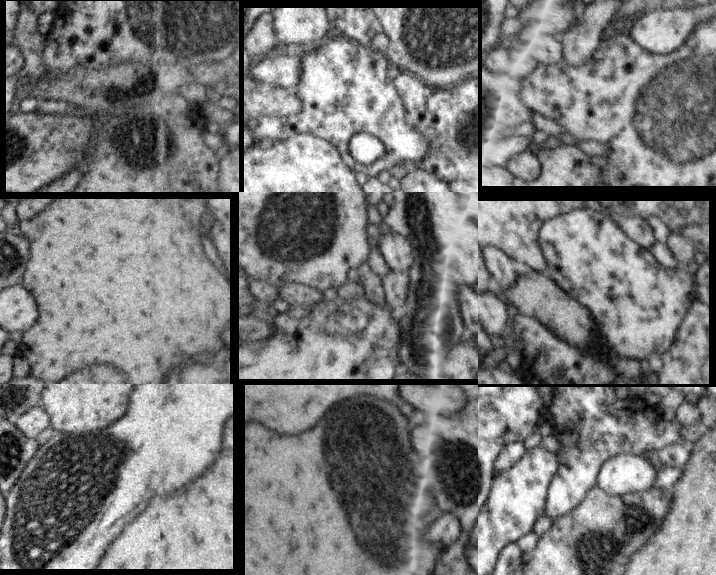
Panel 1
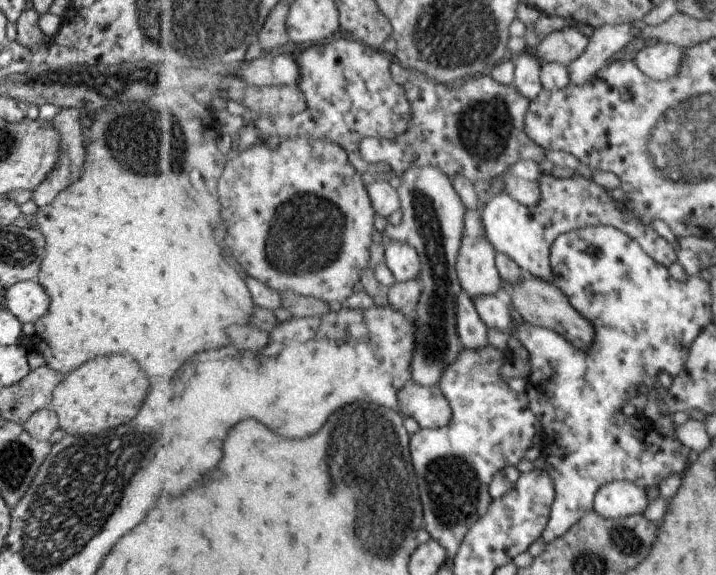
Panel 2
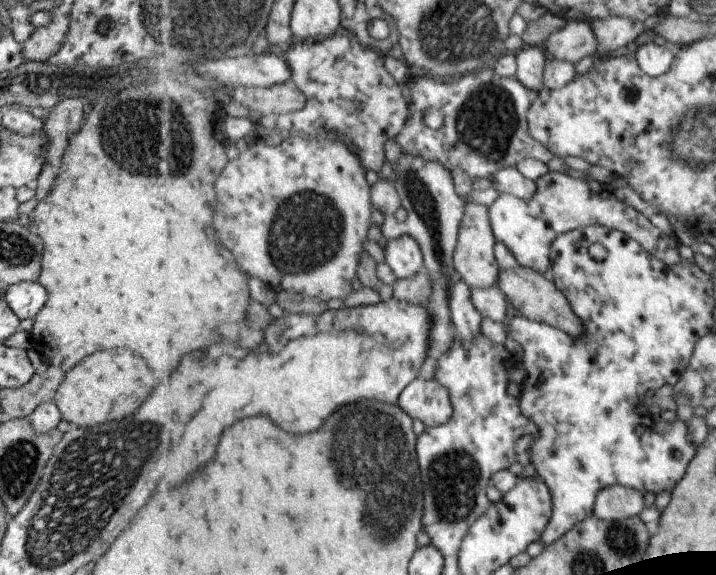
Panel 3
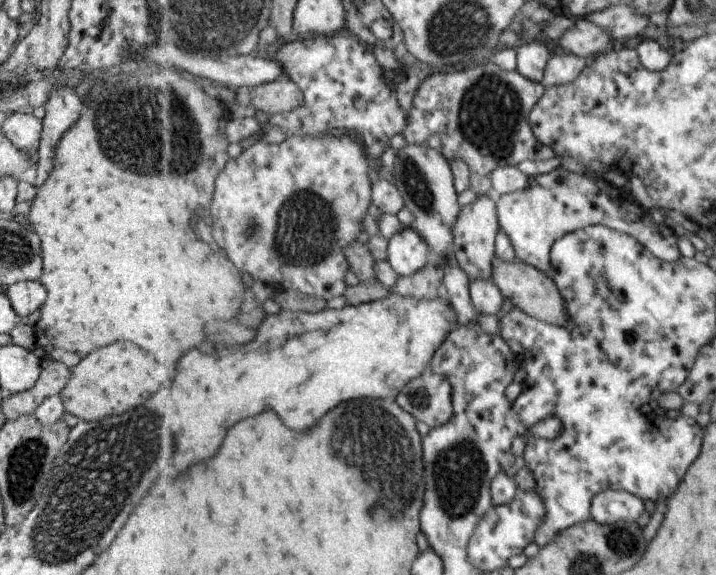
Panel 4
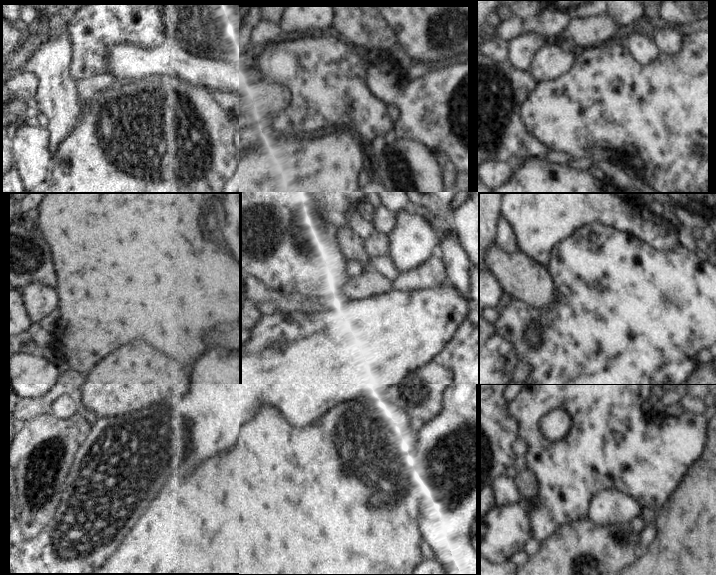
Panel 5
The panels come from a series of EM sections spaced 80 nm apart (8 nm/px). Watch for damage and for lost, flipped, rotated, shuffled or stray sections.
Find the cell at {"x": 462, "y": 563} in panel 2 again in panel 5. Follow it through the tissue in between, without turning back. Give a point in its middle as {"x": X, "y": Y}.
{"x": 505, "y": 530}

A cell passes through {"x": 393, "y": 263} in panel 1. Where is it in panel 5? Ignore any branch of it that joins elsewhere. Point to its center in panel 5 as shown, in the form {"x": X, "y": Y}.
{"x": 415, "y": 240}

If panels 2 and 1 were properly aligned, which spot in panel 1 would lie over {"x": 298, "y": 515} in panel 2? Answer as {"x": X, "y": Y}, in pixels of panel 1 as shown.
{"x": 304, "y": 509}

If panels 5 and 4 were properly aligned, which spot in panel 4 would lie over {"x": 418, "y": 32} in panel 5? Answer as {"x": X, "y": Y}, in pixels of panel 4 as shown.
{"x": 430, "y": 30}

